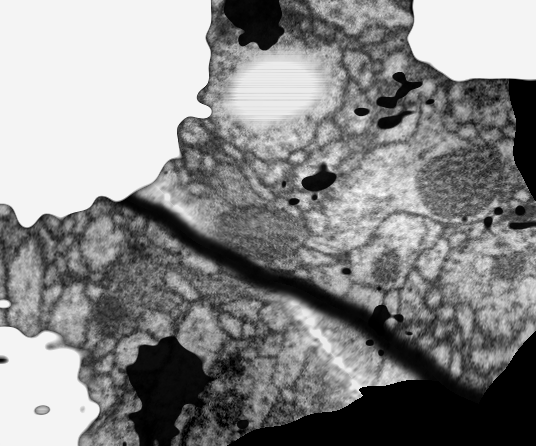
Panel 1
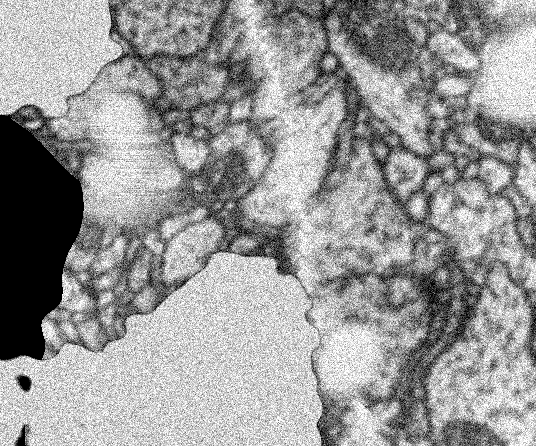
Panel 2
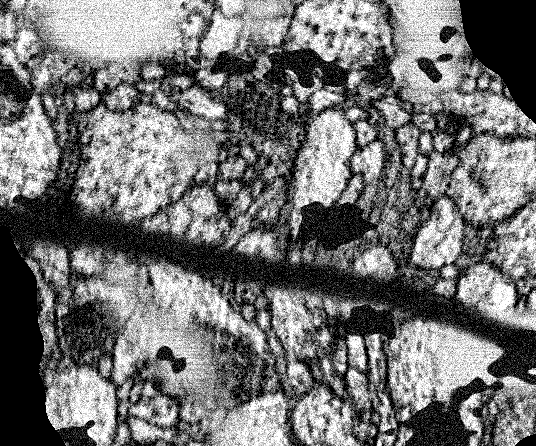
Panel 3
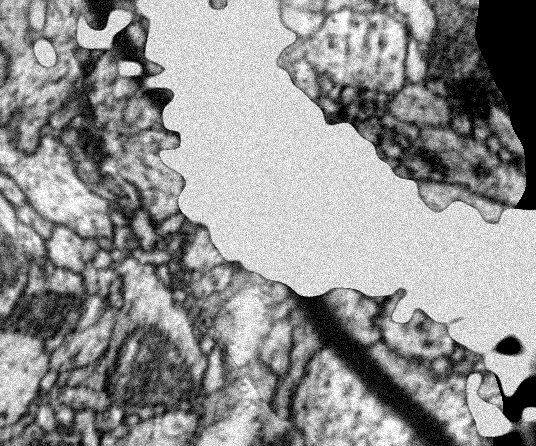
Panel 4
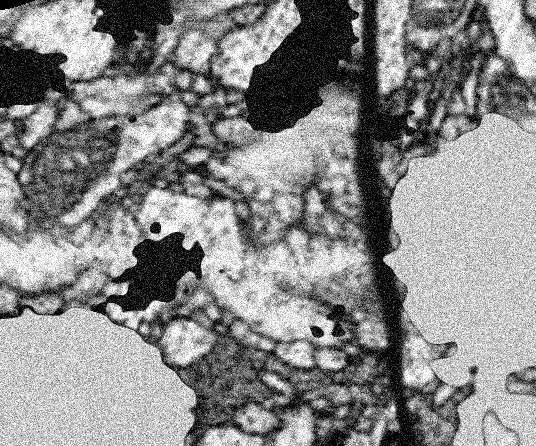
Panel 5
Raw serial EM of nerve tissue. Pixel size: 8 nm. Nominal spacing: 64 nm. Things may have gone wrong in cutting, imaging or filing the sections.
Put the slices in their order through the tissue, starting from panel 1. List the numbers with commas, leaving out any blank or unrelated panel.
1, 5, 4, 3, 2

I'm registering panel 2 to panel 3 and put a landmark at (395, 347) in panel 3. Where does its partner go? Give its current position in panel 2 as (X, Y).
(205, 41)

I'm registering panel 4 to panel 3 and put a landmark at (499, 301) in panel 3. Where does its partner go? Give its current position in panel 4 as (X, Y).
(437, 331)

